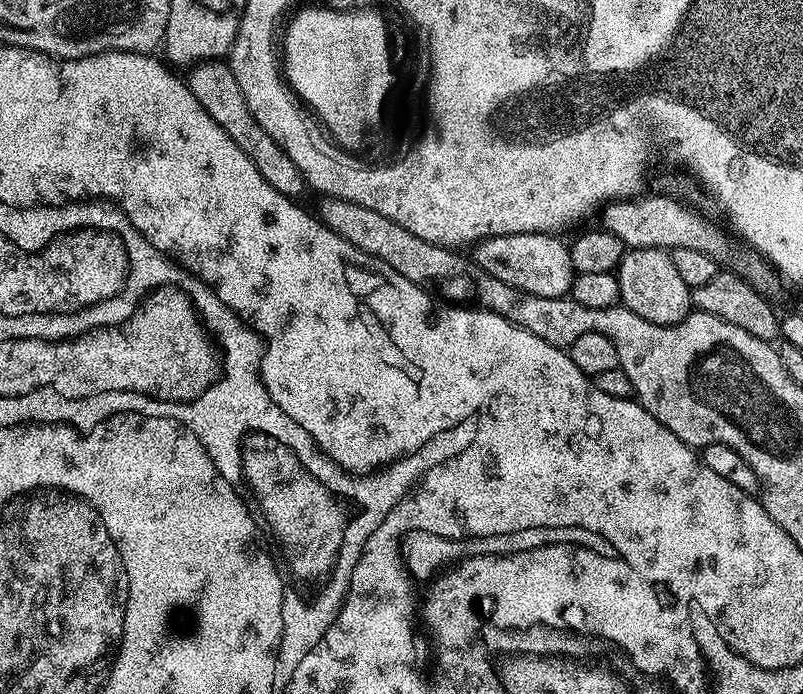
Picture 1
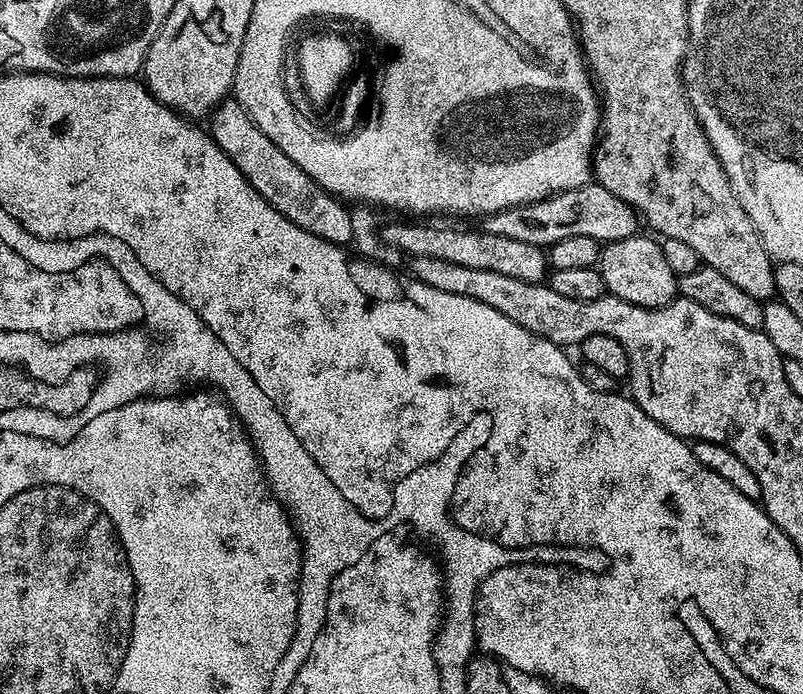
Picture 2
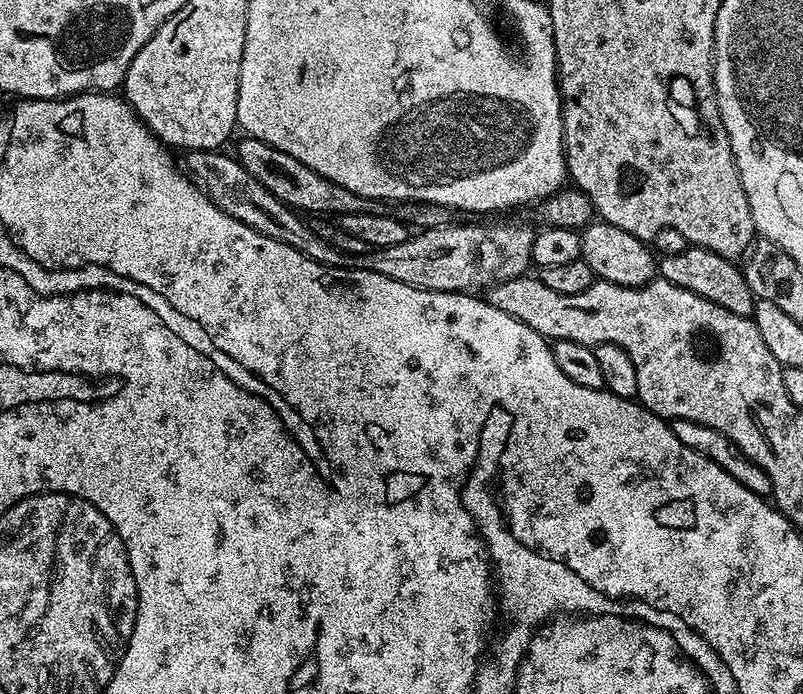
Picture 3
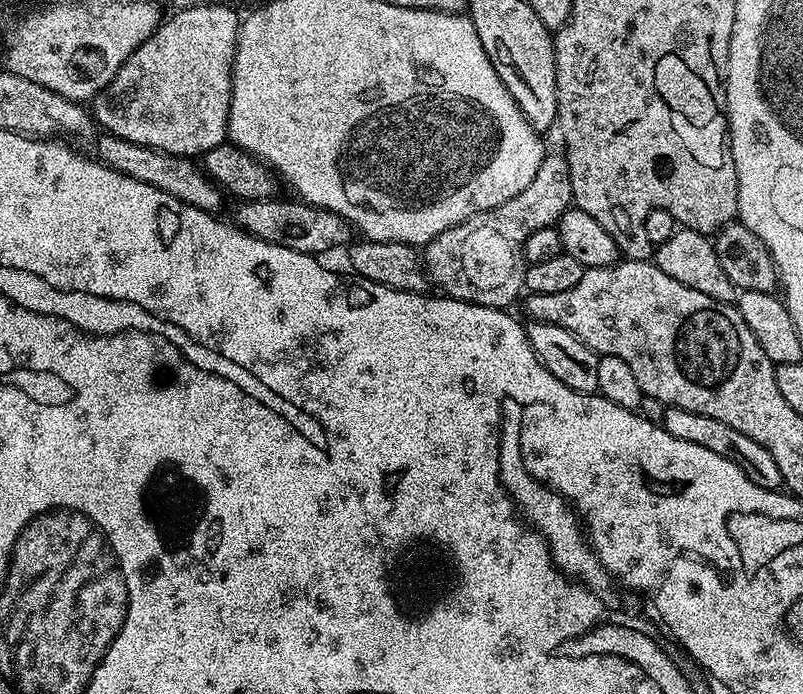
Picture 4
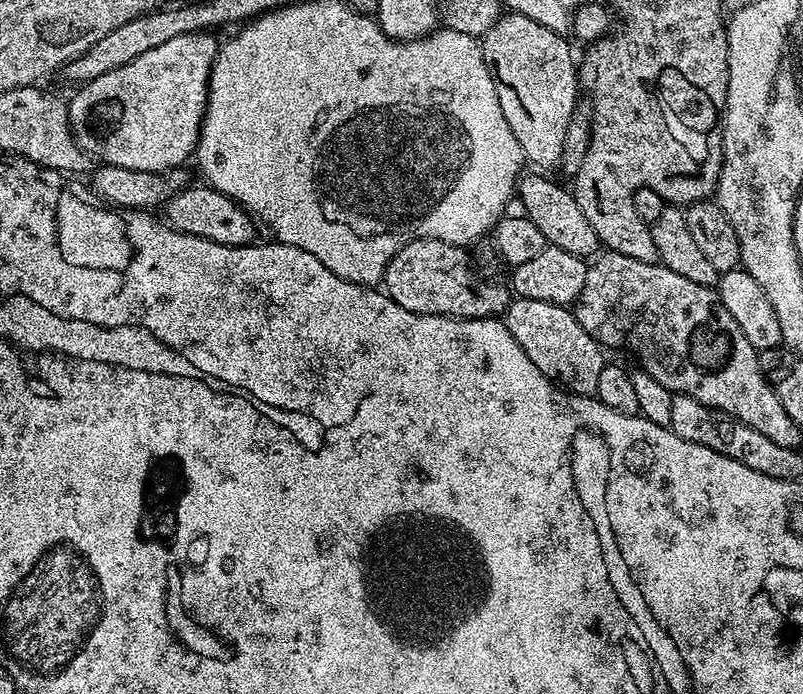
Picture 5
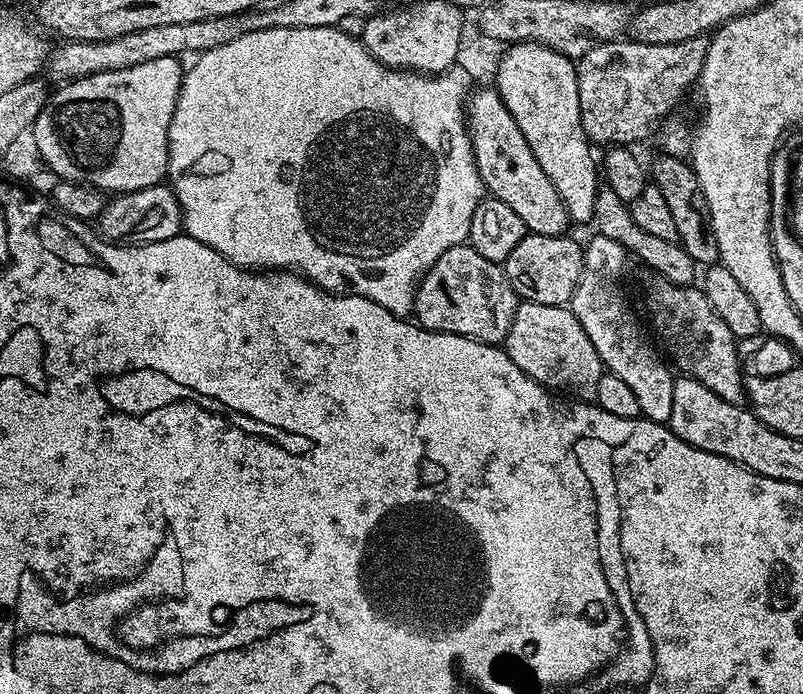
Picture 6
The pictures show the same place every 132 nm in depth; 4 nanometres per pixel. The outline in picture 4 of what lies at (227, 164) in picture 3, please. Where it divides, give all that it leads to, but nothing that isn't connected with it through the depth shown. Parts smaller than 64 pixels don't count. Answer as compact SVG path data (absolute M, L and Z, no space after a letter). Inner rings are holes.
M108 133L100 134L96 140L95 157L116 172L146 182L148 185L170 193L172 197L202 209L204 212L217 213L222 206L223 191L204 175L203 169L189 157L171 155L169 152L154 151L150 147L126 142ZM556 152L549 153L538 166L530 185L526 186L522 193L516 194L514 198L507 199L490 210L476 212L470 218L443 231L435 236L422 252L422 263L425 273L431 283L439 288L446 296L455 300L462 300L476 305L484 305L487 308L498 308L501 310L511 307L510 305L521 292L523 293L525 270L527 260L525 258L525 244L527 238L535 231L553 227L560 216L573 203L573 187L570 186L569 164L565 157Z

